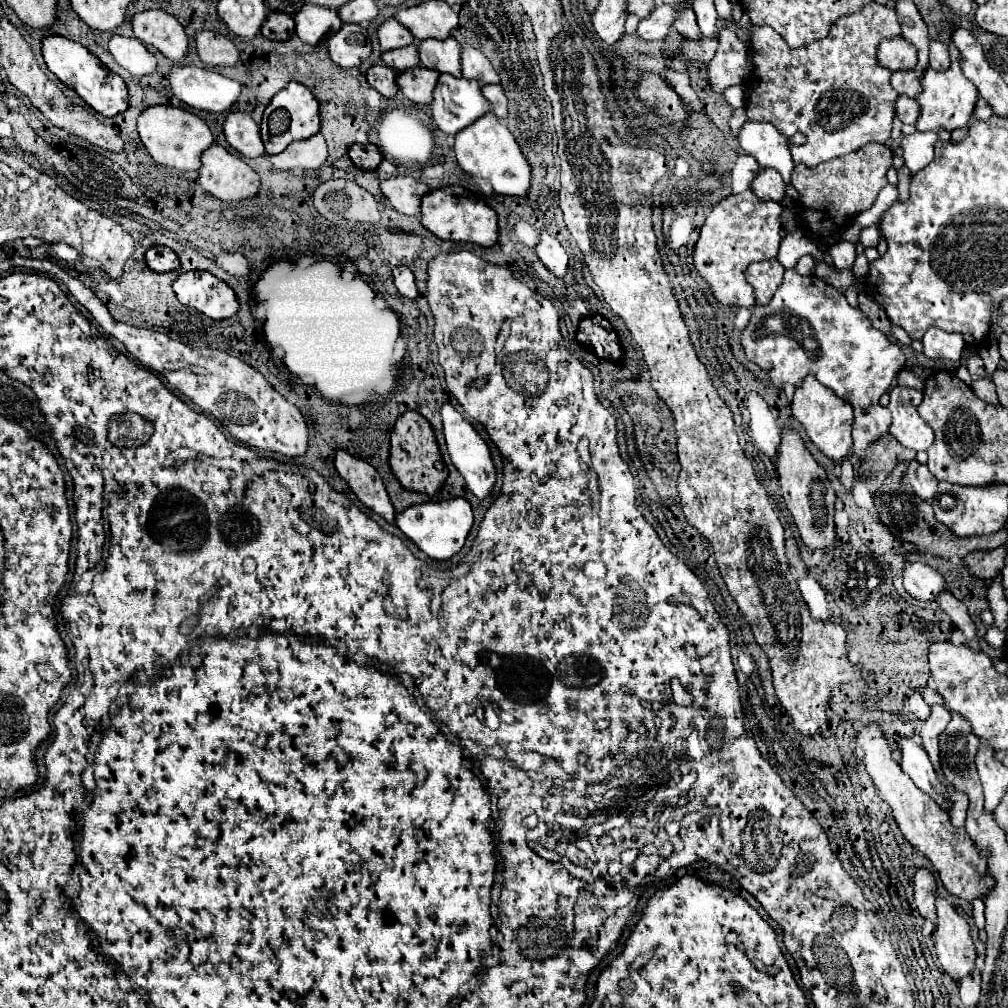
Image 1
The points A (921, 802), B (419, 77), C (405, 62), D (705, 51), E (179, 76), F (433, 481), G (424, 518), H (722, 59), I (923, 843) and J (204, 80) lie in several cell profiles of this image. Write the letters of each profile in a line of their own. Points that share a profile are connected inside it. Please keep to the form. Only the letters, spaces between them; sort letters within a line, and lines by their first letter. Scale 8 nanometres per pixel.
A I
B
C
D
E J
F
G
H

